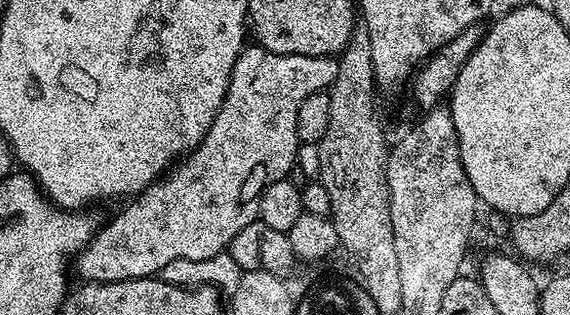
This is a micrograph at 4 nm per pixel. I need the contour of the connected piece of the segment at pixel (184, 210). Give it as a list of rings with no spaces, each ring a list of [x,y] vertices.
[[[259,46],[245,47],[238,62],[234,62],[226,98],[202,142],[146,191],[125,203],[125,208],[97,231],[74,258],[75,275],[77,272],[84,282],[109,284],[156,276],[175,260],[205,260],[221,255],[241,230],[258,219],[259,199],[264,188],[291,173],[288,171],[296,160],[296,148],[301,147],[296,133],[298,106],[302,106],[310,94],[331,86],[334,74],[338,74],[338,66],[330,56],[287,56]]]

